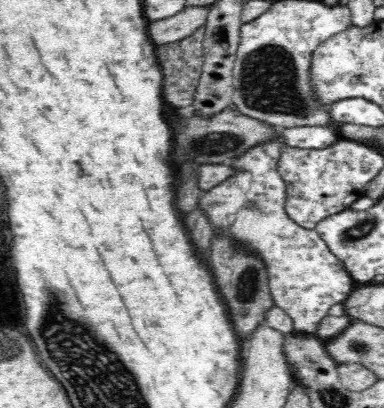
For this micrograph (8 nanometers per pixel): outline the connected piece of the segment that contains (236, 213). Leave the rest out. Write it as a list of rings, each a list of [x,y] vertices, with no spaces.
[[[283,138],[251,147],[239,158],[231,160],[229,164],[238,170],[232,177],[221,181],[217,186],[208,190],[200,198],[200,206],[208,220],[211,221],[214,233],[231,233],[243,247],[251,253],[259,255],[267,265],[269,271],[269,286],[273,301],[289,315],[294,322],[294,330],[302,333],[315,334],[319,322],[329,316],[329,310],[337,304],[345,304],[350,298],[352,290],[356,288],[355,281],[344,269],[341,260],[338,260],[318,236],[315,229],[299,226],[286,213],[286,182],[277,170],[279,156],[286,147]]]

